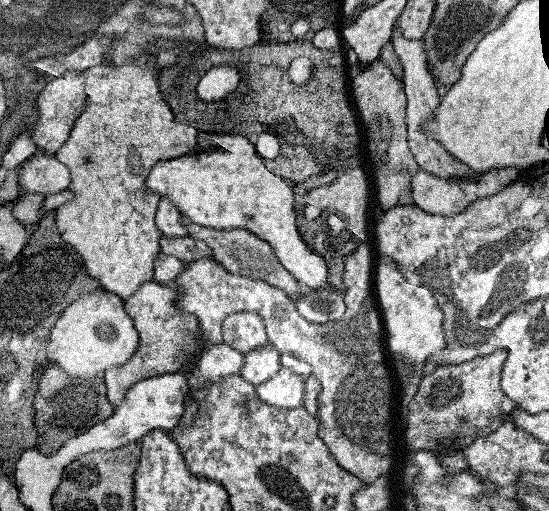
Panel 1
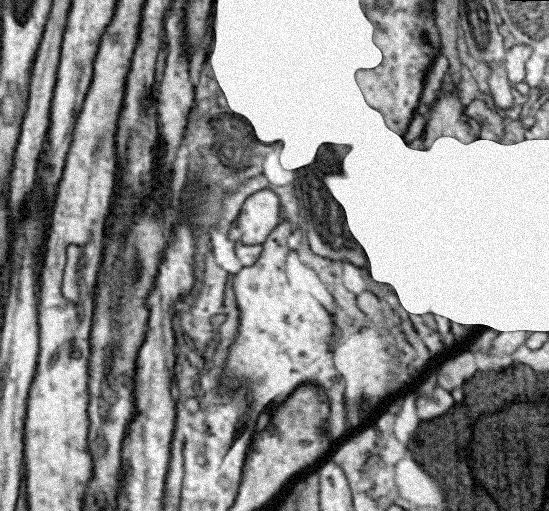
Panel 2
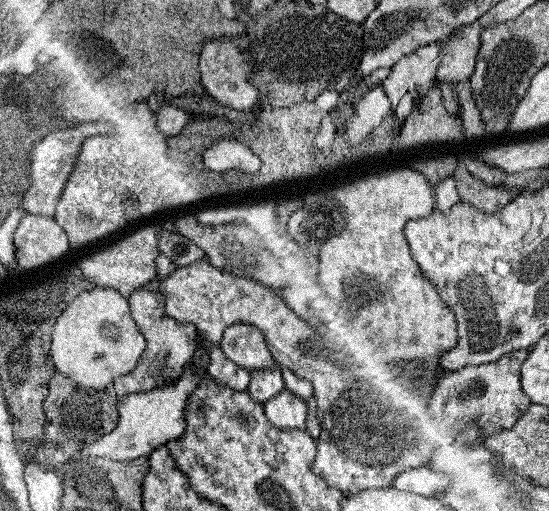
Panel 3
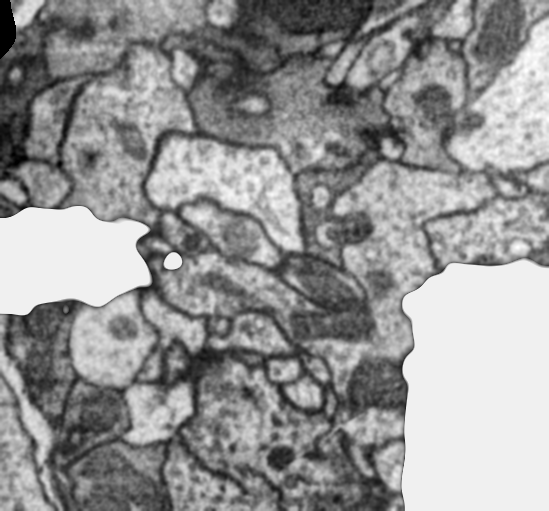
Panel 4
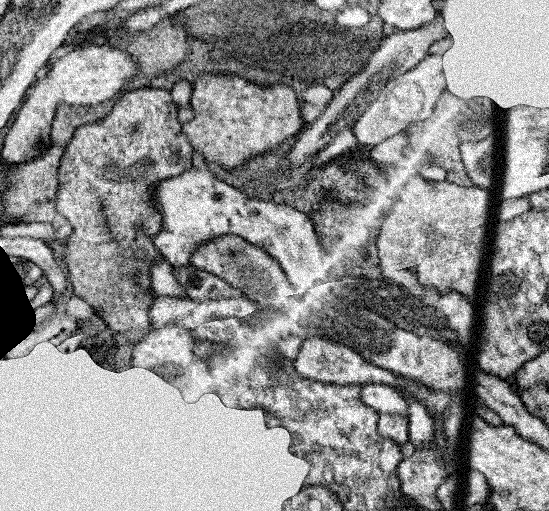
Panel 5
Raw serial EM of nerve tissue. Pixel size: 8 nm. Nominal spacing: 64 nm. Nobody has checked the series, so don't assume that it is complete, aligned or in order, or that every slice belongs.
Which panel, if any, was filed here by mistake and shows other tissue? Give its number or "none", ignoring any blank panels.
2

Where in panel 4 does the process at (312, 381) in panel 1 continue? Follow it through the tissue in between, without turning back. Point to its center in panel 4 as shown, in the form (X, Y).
(330, 400)

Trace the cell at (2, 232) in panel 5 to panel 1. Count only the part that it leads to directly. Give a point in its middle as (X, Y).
(44, 175)

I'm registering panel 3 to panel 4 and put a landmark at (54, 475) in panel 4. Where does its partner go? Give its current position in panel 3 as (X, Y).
(33, 478)

